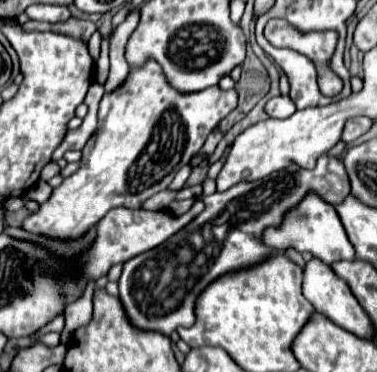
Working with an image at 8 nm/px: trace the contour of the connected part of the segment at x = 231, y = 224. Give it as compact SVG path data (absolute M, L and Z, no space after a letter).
M324 154L312 170L292 164L292 168L274 172L266 180L236 184L230 190L212 196L202 194L200 200L204 200L206 208L192 220L192 224L158 248L130 258L124 264L120 276L120 300L130 322L142 330L158 330L166 336L170 336L178 326L192 326L196 320L194 302L206 284L226 272L260 264L268 254L276 252L260 242L264 228L280 222L284 212L294 208L308 190L318 192L318 196L328 204L340 204L350 194L344 164L338 158Z

